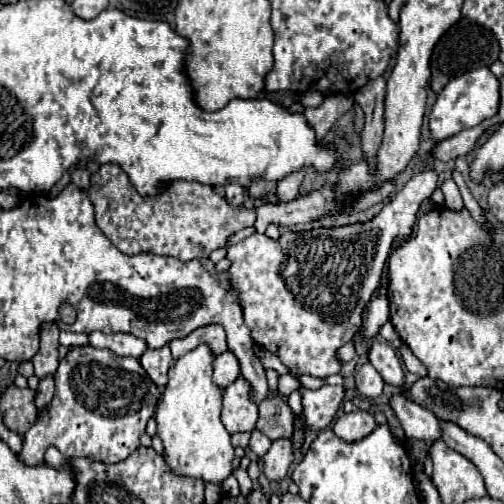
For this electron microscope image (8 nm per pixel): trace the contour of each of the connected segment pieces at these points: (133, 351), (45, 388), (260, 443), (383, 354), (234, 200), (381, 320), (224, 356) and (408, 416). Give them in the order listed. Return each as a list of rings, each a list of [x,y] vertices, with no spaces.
[[[94,331],[88,335],[92,347],[106,347],[118,356],[141,357],[147,350],[147,345],[142,339],[130,335],[130,333],[110,333],[104,335],[102,331]]]
[[[46,375],[44,379],[40,379],[38,391],[36,391],[36,407],[44,409],[54,395],[54,375]]]
[[[252,431],[252,437],[250,437],[250,449],[258,455],[258,457],[262,457],[268,449],[270,449],[270,441],[268,441],[268,437],[264,437],[260,431]]]
[[[374,341],[368,349],[368,361],[376,367],[376,371],[382,375],[382,379],[390,385],[396,385],[400,387],[404,383],[404,373],[402,373],[402,365],[400,365],[400,359],[394,351],[394,347],[386,341],[378,343]]]
[[[228,183],[226,187],[226,201],[232,205],[242,205],[244,203],[244,187],[238,183]]]
[[[374,297],[370,301],[370,307],[368,307],[368,319],[364,321],[364,331],[362,335],[364,337],[374,337],[378,333],[378,329],[388,321],[388,301],[386,299],[380,299],[380,297]]]
[[[224,351],[214,361],[214,383],[220,389],[226,389],[232,381],[240,377],[240,363],[232,351]]]
[[[394,395],[390,405],[402,423],[406,439],[418,439],[426,443],[434,443],[442,439],[440,419],[432,411],[408,401],[404,395]]]

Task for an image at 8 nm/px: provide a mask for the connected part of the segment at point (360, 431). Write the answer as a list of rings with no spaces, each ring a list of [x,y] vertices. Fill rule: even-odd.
[[[362,409],[352,411],[352,413],[342,413],[342,415],[336,419],[336,423],[332,425],[334,433],[336,433],[340,439],[348,441],[348,443],[364,439],[366,435],[370,435],[370,433],[374,431],[374,427],[376,427],[374,415],[368,413],[368,411],[362,411]]]

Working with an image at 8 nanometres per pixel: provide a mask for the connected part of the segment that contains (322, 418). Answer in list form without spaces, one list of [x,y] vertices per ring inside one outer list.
[[[324,385],[322,389],[316,389],[316,391],[300,387],[300,393],[302,393],[302,405],[304,405],[302,415],[306,425],[316,433],[326,429],[340,409],[340,403],[344,399],[344,387]]]

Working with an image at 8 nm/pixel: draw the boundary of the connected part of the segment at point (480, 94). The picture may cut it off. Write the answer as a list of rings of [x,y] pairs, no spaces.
[[[488,67],[472,69],[456,79],[452,79],[442,93],[438,95],[432,111],[430,111],[430,139],[434,143],[440,143],[444,139],[454,137],[456,133],[476,127],[484,119],[496,115],[500,103],[500,89],[498,89],[498,79],[490,73]]]

